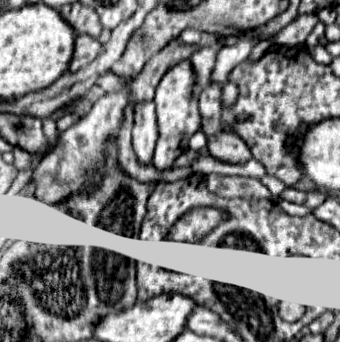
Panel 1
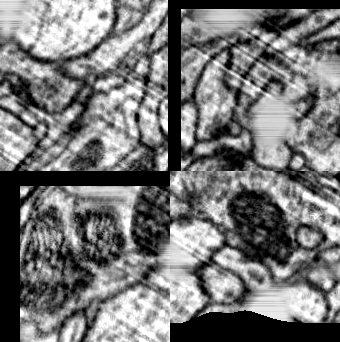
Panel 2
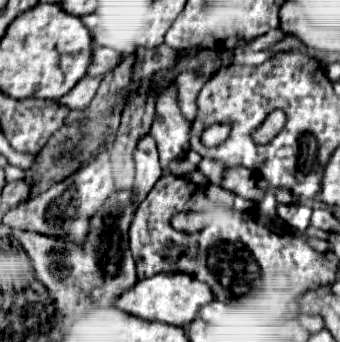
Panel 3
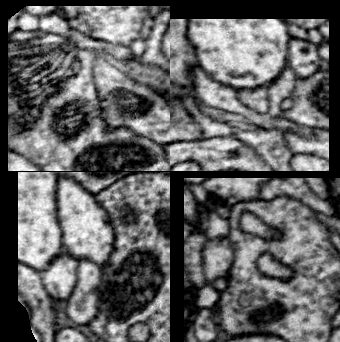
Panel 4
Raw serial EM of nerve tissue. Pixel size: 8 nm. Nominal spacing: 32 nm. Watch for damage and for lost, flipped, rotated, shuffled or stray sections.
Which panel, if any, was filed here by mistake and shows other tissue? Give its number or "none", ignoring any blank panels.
none

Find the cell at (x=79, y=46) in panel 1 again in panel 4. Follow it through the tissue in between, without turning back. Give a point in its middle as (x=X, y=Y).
(x=257, y=100)

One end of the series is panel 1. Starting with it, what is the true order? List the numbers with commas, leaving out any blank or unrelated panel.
1, 2, 4, 3

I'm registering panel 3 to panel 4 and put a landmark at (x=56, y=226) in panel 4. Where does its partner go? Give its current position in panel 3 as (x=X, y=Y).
(x=154, y=324)

